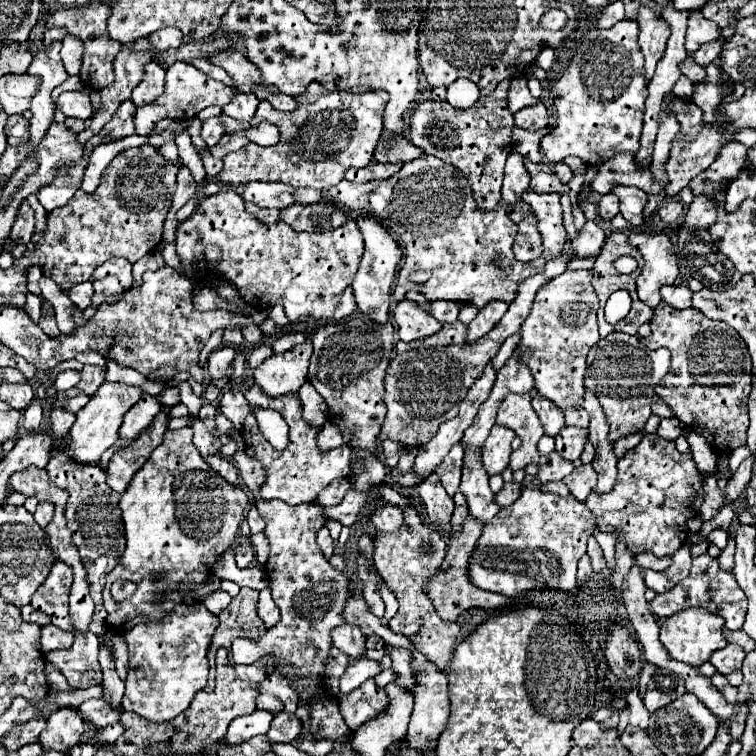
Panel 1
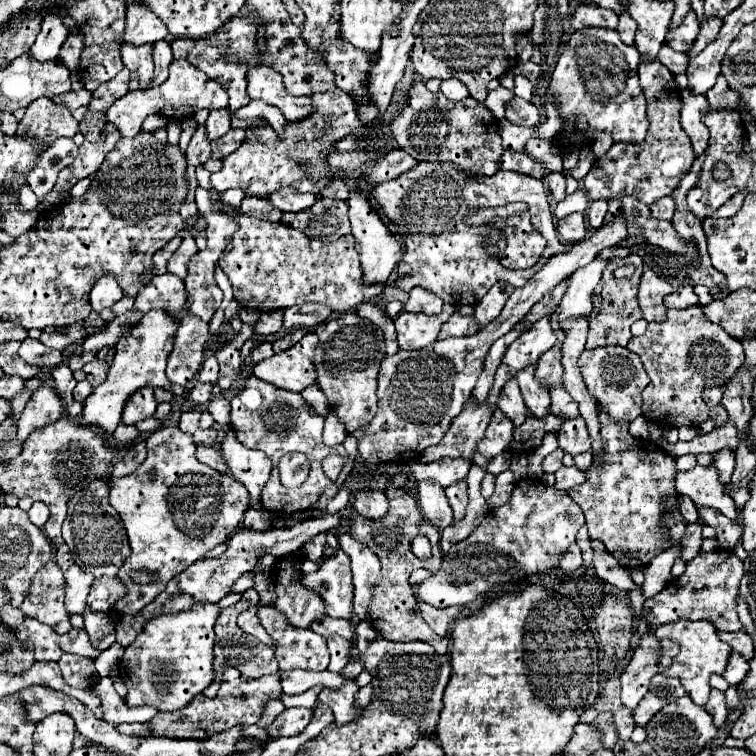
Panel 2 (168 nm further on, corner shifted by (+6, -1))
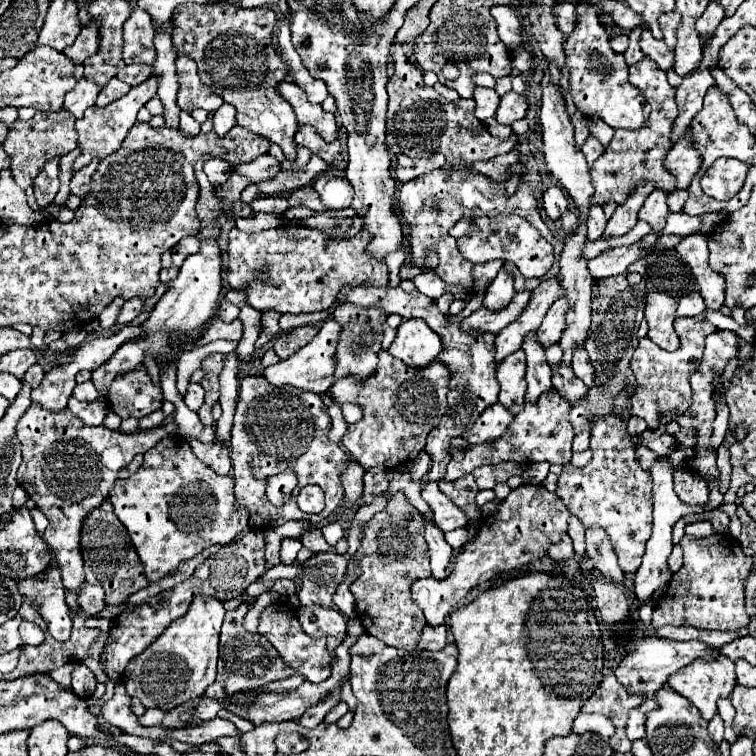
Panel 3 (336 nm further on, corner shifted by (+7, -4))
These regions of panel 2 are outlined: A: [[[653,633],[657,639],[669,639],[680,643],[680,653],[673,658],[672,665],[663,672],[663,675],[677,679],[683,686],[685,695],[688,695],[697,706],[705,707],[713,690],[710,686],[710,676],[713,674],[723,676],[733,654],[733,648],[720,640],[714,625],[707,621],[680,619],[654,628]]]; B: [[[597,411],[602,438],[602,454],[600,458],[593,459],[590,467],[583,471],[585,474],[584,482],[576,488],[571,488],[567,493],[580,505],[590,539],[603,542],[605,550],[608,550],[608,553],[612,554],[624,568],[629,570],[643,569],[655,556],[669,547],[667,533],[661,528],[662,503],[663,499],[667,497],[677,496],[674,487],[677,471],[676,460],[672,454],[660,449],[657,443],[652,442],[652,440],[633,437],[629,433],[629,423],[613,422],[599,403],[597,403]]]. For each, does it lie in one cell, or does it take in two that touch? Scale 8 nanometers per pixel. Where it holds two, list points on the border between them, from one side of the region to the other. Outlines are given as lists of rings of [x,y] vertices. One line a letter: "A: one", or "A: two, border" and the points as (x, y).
A: one
B: one

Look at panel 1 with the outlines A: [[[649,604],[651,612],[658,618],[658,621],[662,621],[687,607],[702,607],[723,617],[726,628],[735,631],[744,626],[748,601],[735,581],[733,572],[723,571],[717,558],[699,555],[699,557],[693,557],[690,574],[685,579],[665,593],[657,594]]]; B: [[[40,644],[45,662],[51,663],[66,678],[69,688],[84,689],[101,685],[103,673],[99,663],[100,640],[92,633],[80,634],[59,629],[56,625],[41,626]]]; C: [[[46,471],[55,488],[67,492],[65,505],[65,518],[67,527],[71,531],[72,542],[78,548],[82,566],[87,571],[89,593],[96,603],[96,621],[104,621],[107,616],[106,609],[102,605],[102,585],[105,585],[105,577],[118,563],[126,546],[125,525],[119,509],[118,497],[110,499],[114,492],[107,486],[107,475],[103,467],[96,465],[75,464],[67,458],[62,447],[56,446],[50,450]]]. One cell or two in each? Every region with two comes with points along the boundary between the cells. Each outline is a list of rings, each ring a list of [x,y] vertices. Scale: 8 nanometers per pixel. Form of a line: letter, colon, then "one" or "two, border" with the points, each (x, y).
A: one
B: two, border (74, 633), (73, 643), (68, 648), (54, 649), (43, 654)
C: one

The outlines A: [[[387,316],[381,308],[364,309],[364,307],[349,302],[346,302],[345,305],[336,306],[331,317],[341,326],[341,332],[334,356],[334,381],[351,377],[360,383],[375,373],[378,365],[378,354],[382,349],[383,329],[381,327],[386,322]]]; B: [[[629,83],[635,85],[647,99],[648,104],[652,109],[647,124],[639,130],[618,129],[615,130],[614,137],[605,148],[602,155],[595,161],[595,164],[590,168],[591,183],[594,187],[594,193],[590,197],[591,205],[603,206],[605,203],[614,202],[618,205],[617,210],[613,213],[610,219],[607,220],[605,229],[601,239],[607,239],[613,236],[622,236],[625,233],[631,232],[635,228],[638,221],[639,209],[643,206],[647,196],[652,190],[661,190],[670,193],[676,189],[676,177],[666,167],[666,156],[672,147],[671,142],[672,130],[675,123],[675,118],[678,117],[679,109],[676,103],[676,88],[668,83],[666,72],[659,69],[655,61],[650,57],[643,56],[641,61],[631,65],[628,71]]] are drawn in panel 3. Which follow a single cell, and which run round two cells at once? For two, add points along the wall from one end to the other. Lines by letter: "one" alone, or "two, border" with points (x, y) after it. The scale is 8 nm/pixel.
A: one
B: two, border (654, 189), (648, 181), (644, 181), (618, 205)

